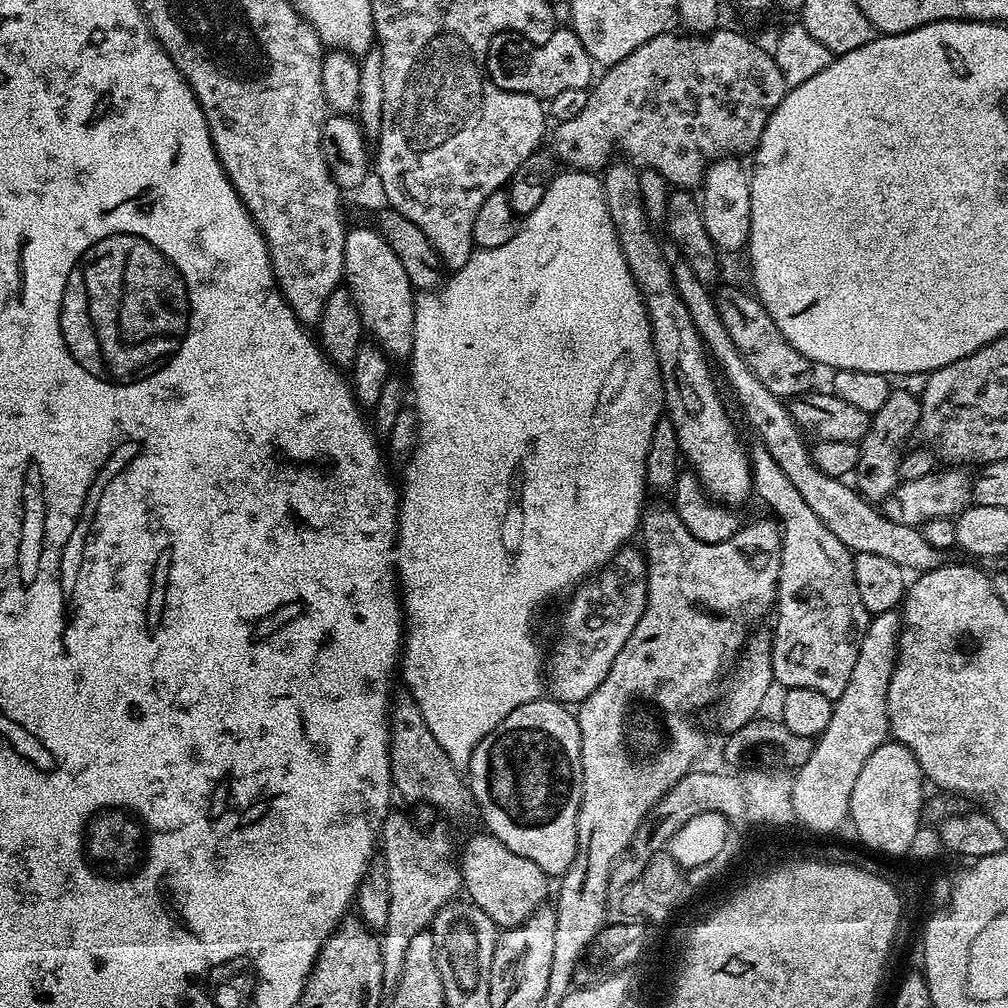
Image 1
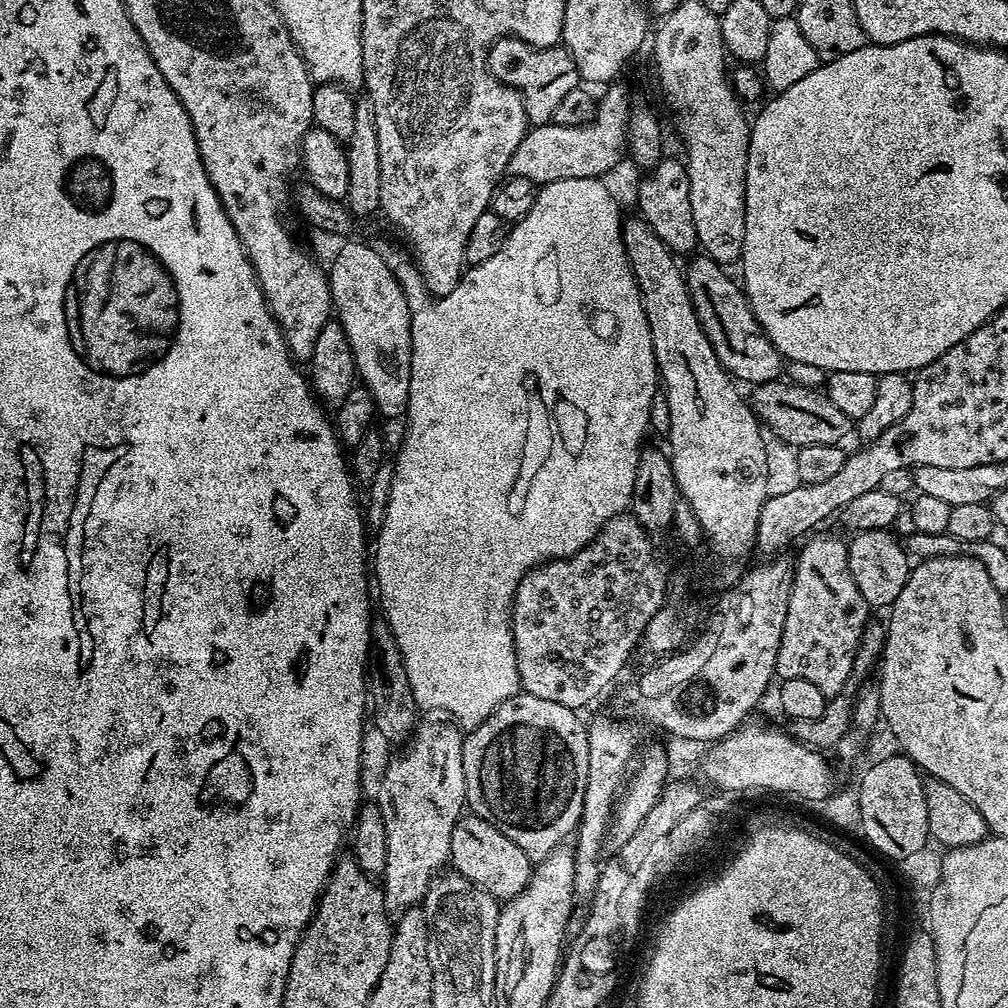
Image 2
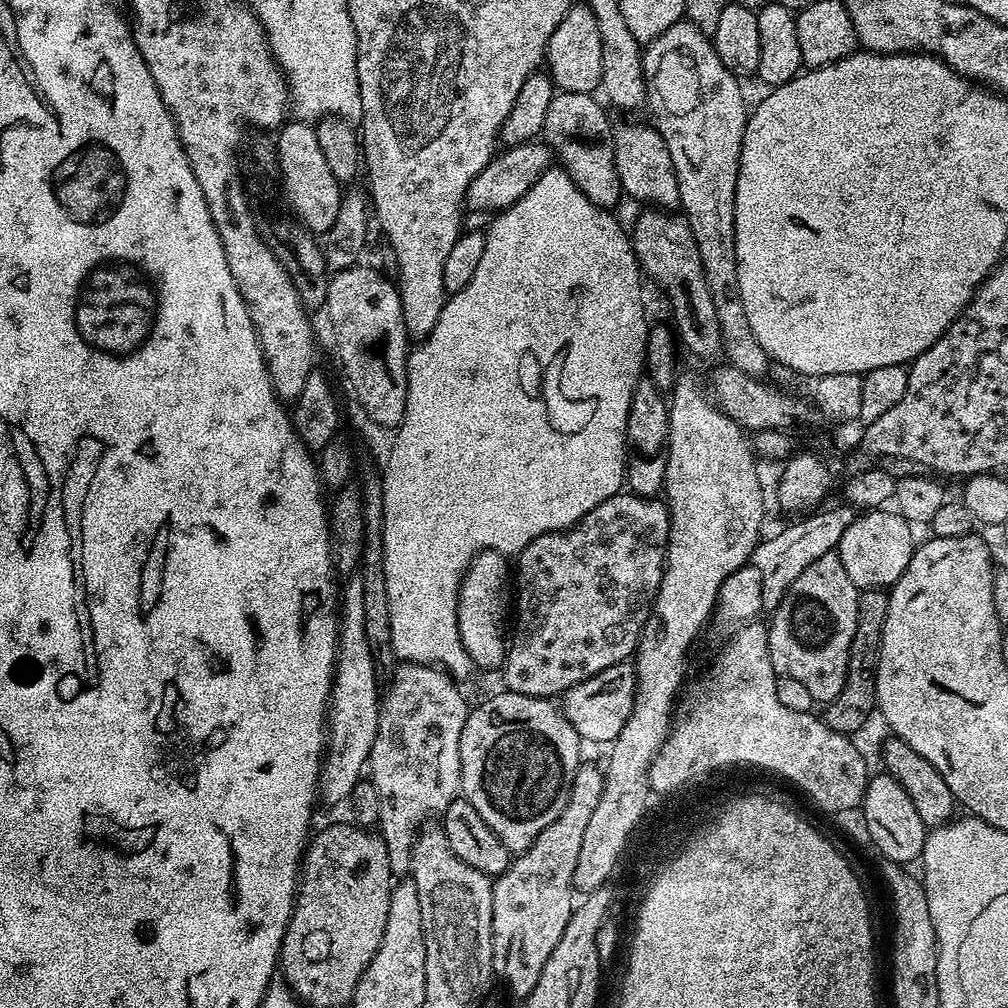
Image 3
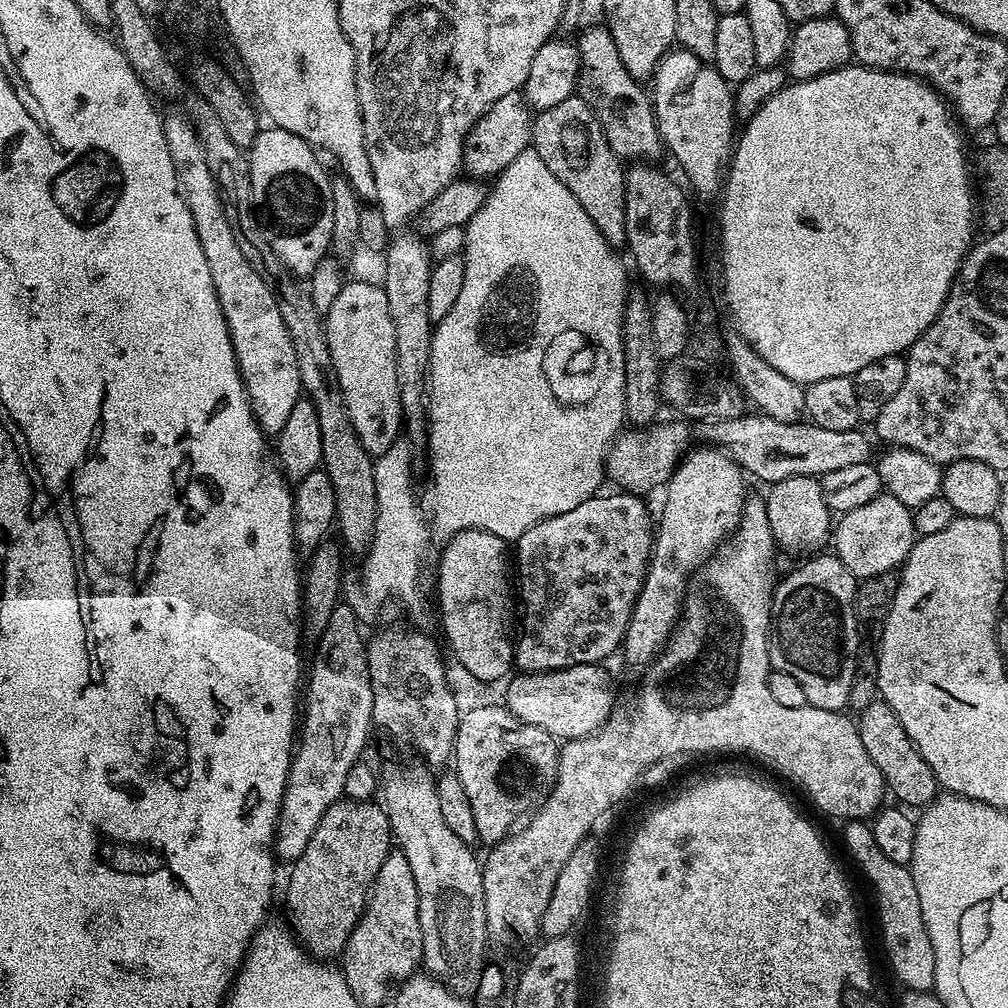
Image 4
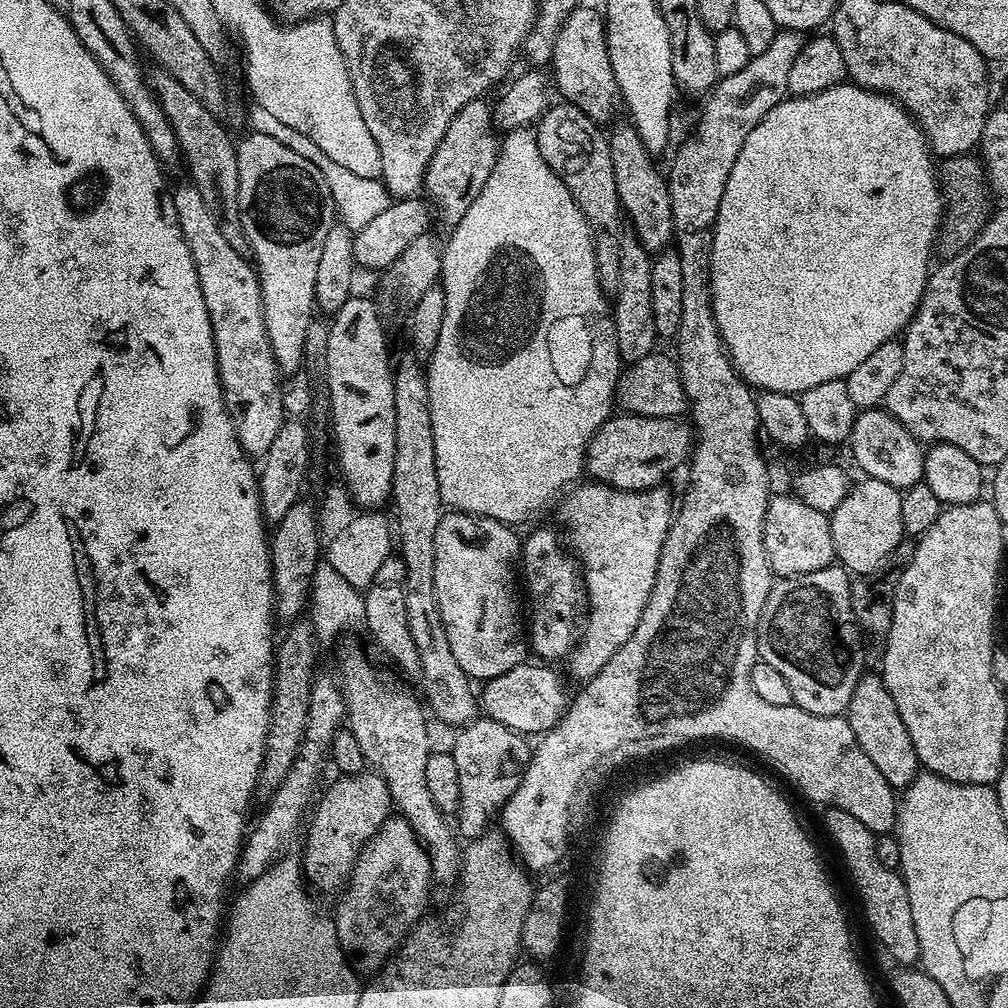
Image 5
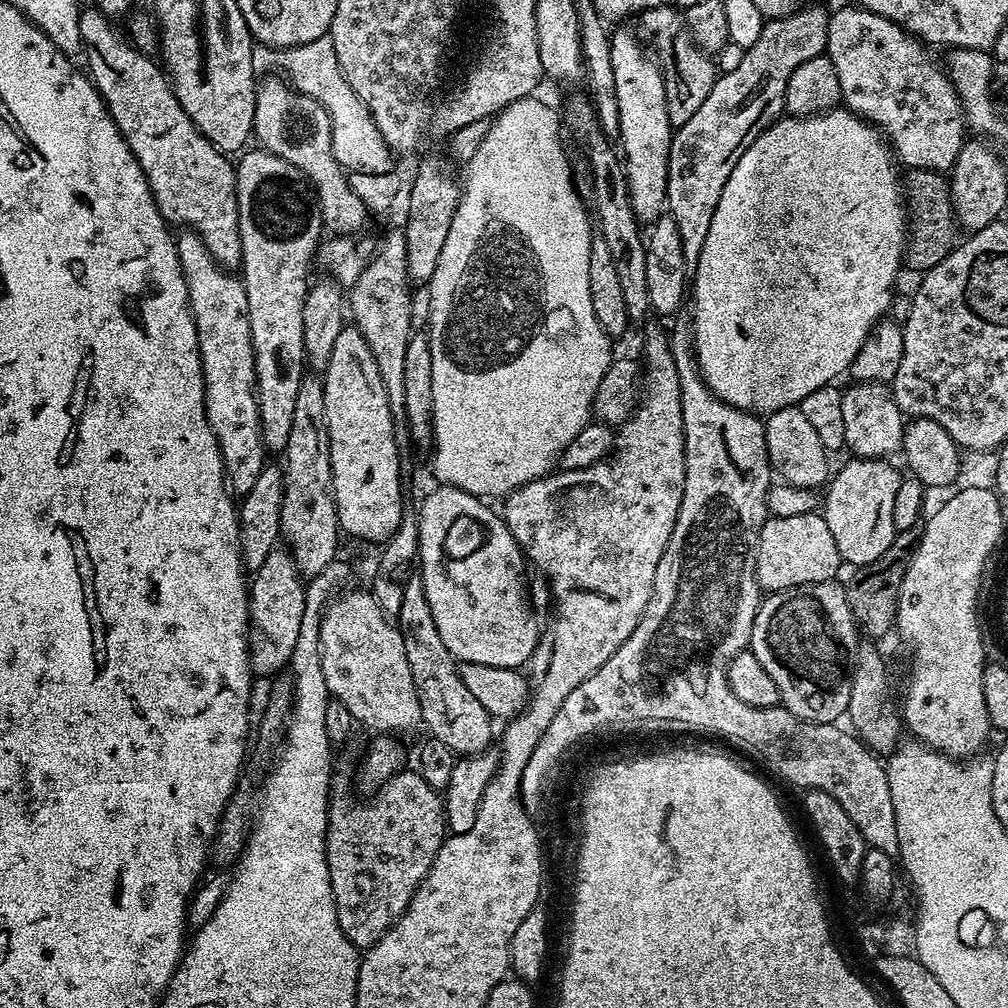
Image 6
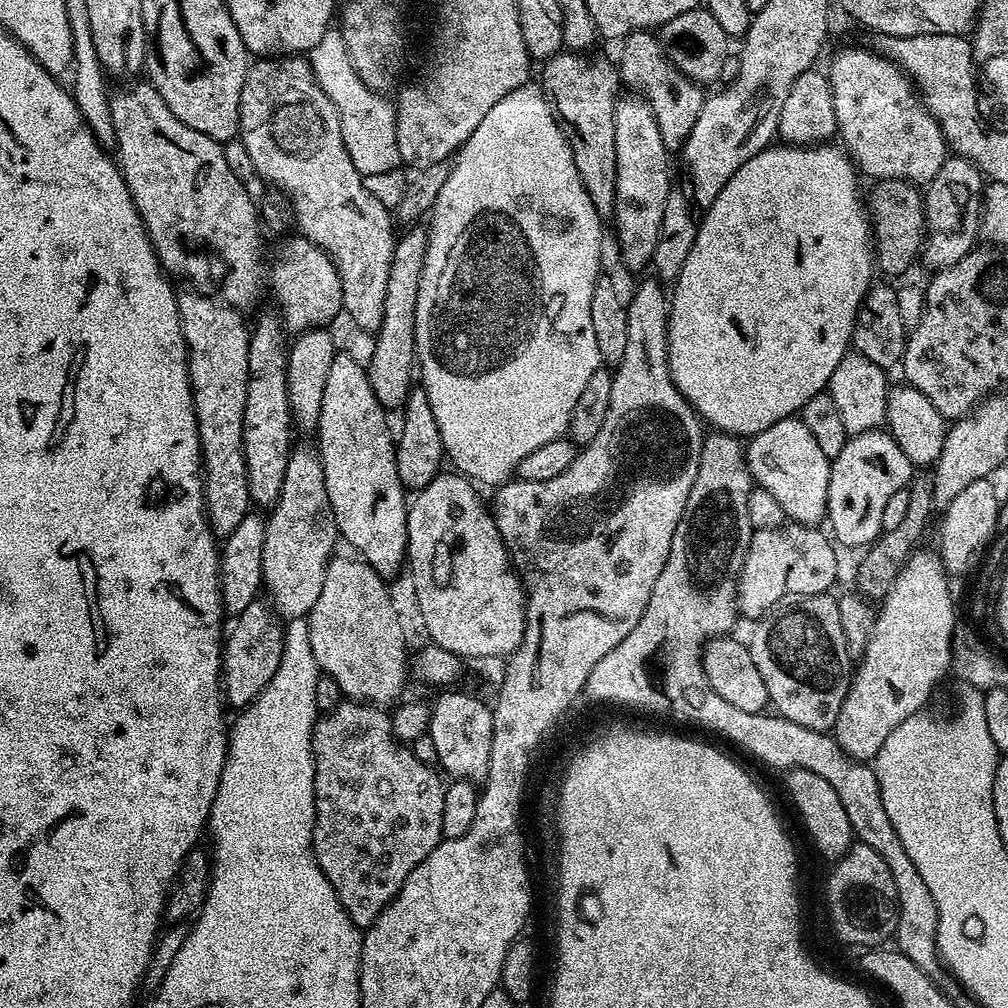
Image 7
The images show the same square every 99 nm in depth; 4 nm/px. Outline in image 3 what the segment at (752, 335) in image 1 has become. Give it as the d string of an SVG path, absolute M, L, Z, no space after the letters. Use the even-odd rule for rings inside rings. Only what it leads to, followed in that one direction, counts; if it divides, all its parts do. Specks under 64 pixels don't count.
M644 210L644 213L637 218L636 225L630 228L630 239L639 271L644 271L668 295L668 300L672 303L672 314L676 318L674 328L683 347L685 344L698 359L705 360L708 366L715 365L719 361L716 359L724 356L724 338L718 324L714 298L710 298L710 286L706 284L706 274L702 270L698 242L694 242L694 234L687 220L683 215L673 214L668 210Z

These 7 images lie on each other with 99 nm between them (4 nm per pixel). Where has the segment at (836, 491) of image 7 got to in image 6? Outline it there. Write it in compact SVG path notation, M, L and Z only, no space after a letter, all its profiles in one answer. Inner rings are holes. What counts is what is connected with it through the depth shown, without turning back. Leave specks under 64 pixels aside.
M848 458L827 481L828 493L825 491L822 496L822 515L826 526L830 526L830 534L834 534L834 546L838 546L838 554L845 565L874 562L874 558L879 558L890 542L894 542L897 533L894 498L902 476L888 464L891 463L887 459Z

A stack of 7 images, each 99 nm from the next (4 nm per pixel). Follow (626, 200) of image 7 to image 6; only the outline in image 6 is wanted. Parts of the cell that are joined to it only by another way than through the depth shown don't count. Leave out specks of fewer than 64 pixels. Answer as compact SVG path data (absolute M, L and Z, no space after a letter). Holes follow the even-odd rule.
M620 28L610 36L610 62L614 62L614 94L618 94L618 142L624 146L622 163L624 172L628 175L630 206L634 206L634 214L641 222L655 222L666 212L668 159L674 129L666 114L665 73L660 72L661 65L653 59L649 49L640 45L641 37L633 29L632 32L628 28Z

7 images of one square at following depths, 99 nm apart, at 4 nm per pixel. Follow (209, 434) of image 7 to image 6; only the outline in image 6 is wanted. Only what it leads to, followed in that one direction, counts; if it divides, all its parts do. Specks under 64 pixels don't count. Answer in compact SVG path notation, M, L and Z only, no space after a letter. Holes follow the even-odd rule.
M191 230L181 233L181 236L179 233L175 237L176 253L186 280L188 305L198 334L206 418L220 447L229 489L242 498L248 493L250 486L254 486L266 463L266 449L260 436L254 346L250 338L246 290L243 279L212 257L198 233Z

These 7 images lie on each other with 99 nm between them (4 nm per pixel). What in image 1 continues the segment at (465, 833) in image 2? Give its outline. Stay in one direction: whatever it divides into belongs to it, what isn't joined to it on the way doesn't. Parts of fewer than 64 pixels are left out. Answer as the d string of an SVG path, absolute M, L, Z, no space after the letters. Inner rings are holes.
M489 832L474 835L458 858L461 883L471 903L486 913L499 929L516 928L547 900L550 878L528 858L514 854Z

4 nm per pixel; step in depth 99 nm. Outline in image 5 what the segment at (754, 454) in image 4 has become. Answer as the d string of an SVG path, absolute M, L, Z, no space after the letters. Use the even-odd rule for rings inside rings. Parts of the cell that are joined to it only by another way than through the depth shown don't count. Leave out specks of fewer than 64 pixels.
M613 414L604 421L588 443L588 452L584 456L584 467L593 481L608 484L623 492L644 492L647 488L659 488L664 479L689 459L694 447L694 429L691 423L671 416L634 416L631 414Z

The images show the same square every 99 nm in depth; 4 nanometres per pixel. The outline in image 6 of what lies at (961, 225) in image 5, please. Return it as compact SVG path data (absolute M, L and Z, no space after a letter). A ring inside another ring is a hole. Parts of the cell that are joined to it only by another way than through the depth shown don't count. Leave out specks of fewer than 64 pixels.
M910 168L903 173L906 212L910 223L906 233L906 264L917 274L929 272L946 258L958 243L958 221L952 205L952 185L949 177L935 168Z

